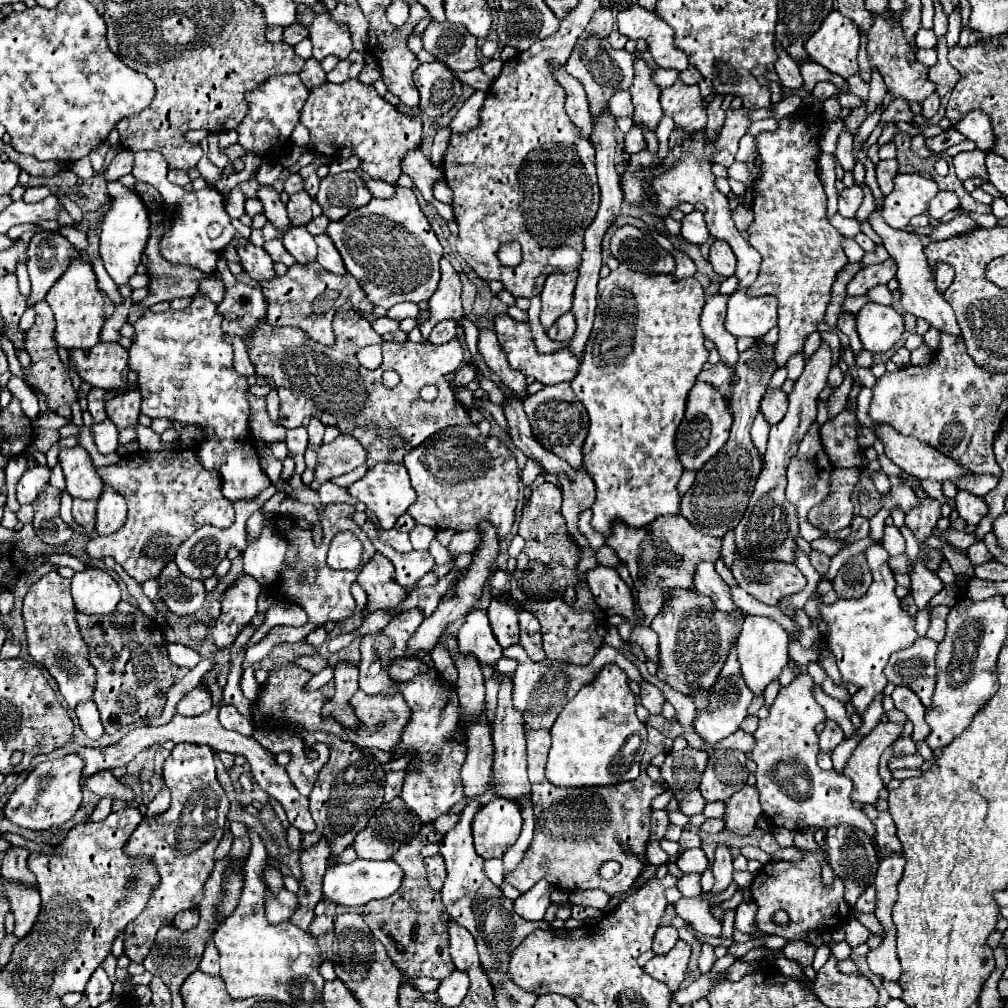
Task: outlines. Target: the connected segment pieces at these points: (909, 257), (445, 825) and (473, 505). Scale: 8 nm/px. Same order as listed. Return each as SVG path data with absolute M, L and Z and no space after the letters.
M879 206L877 210L871 212L869 216L869 224L871 228L881 236L883 246L887 248L891 260L897 264L897 280L899 280L899 290L901 290L901 306L911 312L917 318L927 320L931 326L935 326L941 332L951 332L951 334L959 334L959 326L955 320L955 312L953 308L943 300L943 296L935 290L935 276L931 274L931 268L927 266L927 256L925 256L925 248L919 240L919 236L911 230L897 230L891 228L889 224L885 224L883 216L881 216L883 208Z
M443 814L435 820L434 826L437 832L444 835L457 824L458 820L459 814Z
M475 424L469 426L453 426L443 428L439 434L431 436L431 440L419 444L419 448L411 450L403 464L409 470L411 484L417 492L415 504L407 510L419 524L431 526L435 530L439 528L451 528L451 530L475 530L481 532L483 522L491 522L491 526L497 530L497 540L507 538L513 518L515 518L515 506L519 498L519 468L515 462L513 452L495 436L483 436Z

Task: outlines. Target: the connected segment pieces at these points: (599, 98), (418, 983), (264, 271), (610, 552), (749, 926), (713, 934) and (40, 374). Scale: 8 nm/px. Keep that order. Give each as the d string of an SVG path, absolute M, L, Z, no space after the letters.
M609 8L595 10L591 22L583 30L583 34L579 36L579 40L577 40L569 60L565 64L565 70L583 84L593 118L599 112L599 108L603 108L603 100L611 98L611 92L627 90L631 86L631 80L633 80L633 54L613 50L609 46L609 34L613 30L613 24L615 24L615 18L613 18Z
M413 978L413 984L421 992L435 992L439 988L439 980L435 978Z
M245 244L237 248L241 264L245 268L245 272L253 278L253 280L269 280L275 276L273 270L273 260L271 256L265 252L263 246L255 246L255 244Z
M604 544L596 553L597 562L600 565L616 568L621 562L615 551Z
M741 902L737 906L737 916L735 916L735 928L747 934L757 932L757 924L755 924L755 912L757 912L757 904L755 902Z
M732 882L728 888L721 892L719 896L713 896L711 892L707 896L697 896L697 898L681 898L675 902L677 914L687 920L699 934L709 936L709 938L719 938L721 932L721 920L713 916L711 908L719 906L721 902L730 899L738 886Z
M47 302L35 304L35 312L37 312L35 324L25 332L25 348L27 348L29 356L31 356L31 366L29 368L23 368L23 380L35 392L39 392L41 396L45 396L45 402L47 402L47 408L49 410L57 410L63 404L71 406L73 402L79 400L79 394L73 388L73 382L71 382L71 376L69 376L67 366L61 362L61 358L57 354L57 344L53 340L53 332L55 332L53 312L51 312L51 308L49 308Z

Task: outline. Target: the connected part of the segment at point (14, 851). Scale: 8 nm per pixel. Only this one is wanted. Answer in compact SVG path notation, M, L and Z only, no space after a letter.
M11 848L5 854L3 866L1 866L1 874L7 880L13 880L13 884L25 884L29 888L37 888L37 880L33 876L33 872L27 870L27 856L29 852L23 848Z

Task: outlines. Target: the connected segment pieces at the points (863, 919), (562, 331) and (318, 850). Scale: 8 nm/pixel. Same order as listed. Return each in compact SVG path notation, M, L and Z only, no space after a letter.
M859 914L859 916L855 916L865 928L869 928L869 932L873 932L873 934L881 934L883 930L881 930L881 924L879 924L879 920L873 916L873 914Z
M567 312L567 314L563 314L563 316L547 330L547 334L549 334L551 340L565 342L565 340L571 340L571 336L575 334L575 328L577 328L575 314L573 314L573 312Z
M319 840L319 844L315 844L313 848L305 850L301 854L301 882L299 882L299 912L295 912L295 916L291 918L291 922L301 928L307 930L307 924L313 920L313 908L315 904L321 900L321 882L323 882L323 874L327 868L327 856L329 856L329 844L327 840Z

